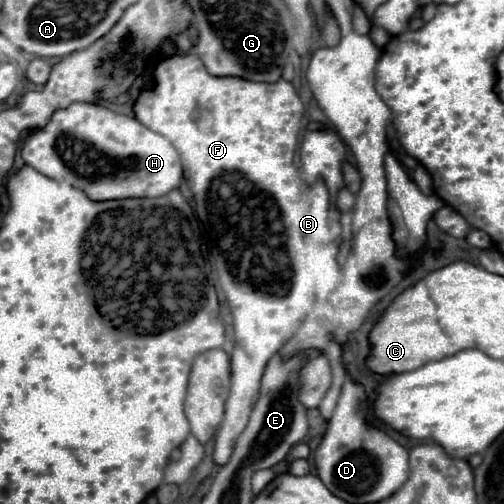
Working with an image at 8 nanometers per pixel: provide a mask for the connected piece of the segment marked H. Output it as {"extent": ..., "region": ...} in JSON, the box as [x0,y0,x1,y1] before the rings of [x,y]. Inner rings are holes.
{"extent":[22,102,182,202],"region":[[[84,102],[58,110],[44,130],[28,136],[22,146],[22,158],[28,166],[54,180],[64,178],[66,166],[66,180],[98,202],[158,198],[178,188],[182,180],[180,156],[164,136],[152,132],[136,118]]]}

